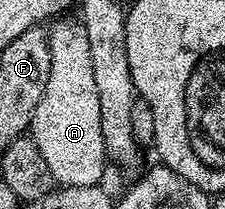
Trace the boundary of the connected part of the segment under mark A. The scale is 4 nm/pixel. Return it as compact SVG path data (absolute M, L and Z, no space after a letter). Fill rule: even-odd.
M82 22L59 23L50 28L47 40L51 50L51 68L49 81L45 85L45 93L41 101L37 101L37 109L31 118L29 137L41 149L41 157L45 157L45 165L49 165L49 173L56 184L65 187L94 187L103 175L103 166L109 160L105 153L105 141L101 137L101 105L97 102L97 84L93 78L93 60L89 58L89 37L85 37Z

